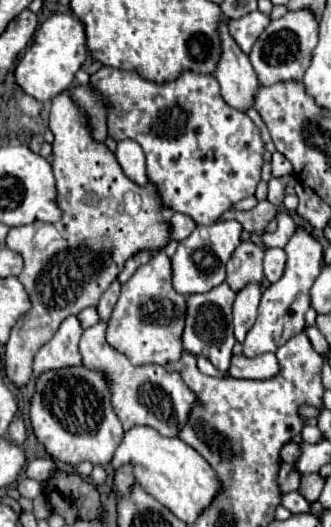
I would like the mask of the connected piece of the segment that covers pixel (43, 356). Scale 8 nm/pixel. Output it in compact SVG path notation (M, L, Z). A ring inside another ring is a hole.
M69 316L61 322L55 336L35 354L33 362L33 378L29 392L35 392L35 380L49 370L69 368L69 366L81 366L81 354L79 354L79 338L81 338L81 324L77 316Z

